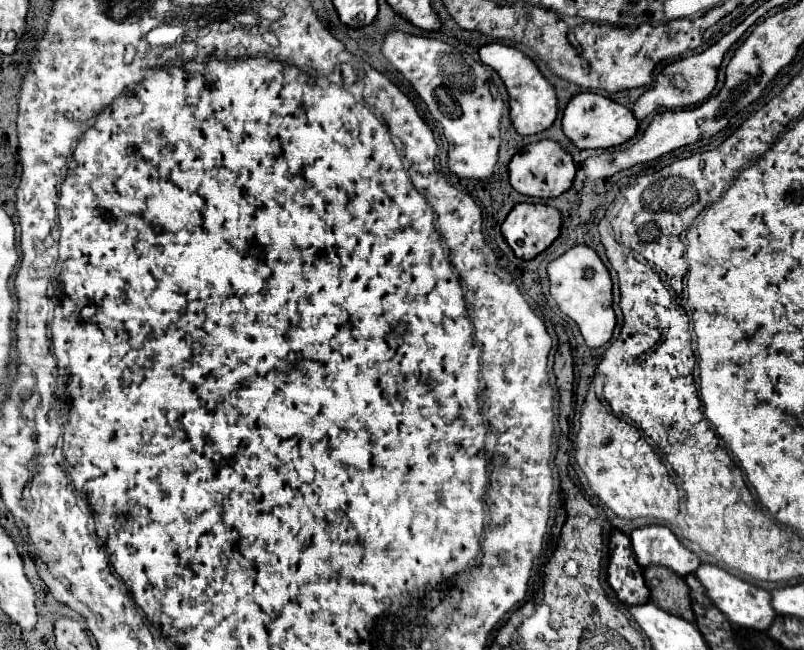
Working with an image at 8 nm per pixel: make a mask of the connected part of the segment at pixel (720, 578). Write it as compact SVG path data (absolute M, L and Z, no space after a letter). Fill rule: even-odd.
M701 563L699 569L695 571L695 575L701 581L701 585L705 587L705 593L709 595L713 605L731 623L737 623L737 625L747 627L747 629L757 629L757 631L767 631L769 629L771 621L775 619L775 611L771 607L771 593L769 591L765 591L761 587L755 587L747 581L741 581L739 577L729 575L725 569L721 569L717 565L711 565L711 563Z

